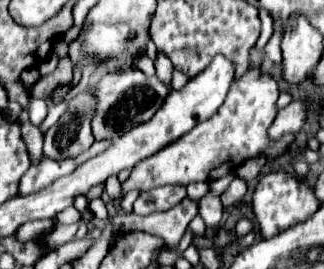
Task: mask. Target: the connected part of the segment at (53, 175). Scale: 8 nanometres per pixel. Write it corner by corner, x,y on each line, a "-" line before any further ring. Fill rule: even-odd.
111,140
95,141
90,149
85,153
74,158
64,158
64,160
50,160
50,158
42,158
42,162
38,166
32,166
26,176
20,180
20,192
18,196
26,196
26,194
34,194
40,188
46,188
48,184
52,184
54,180
71,174
80,164
86,162
90,158
101,154
106,146
110,146

